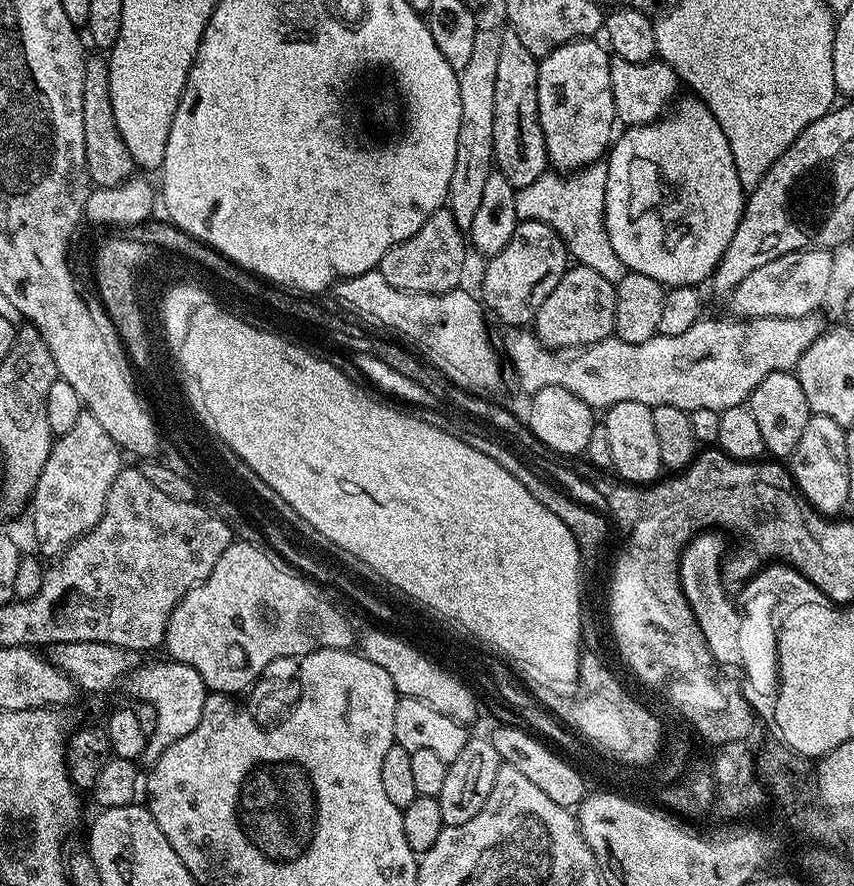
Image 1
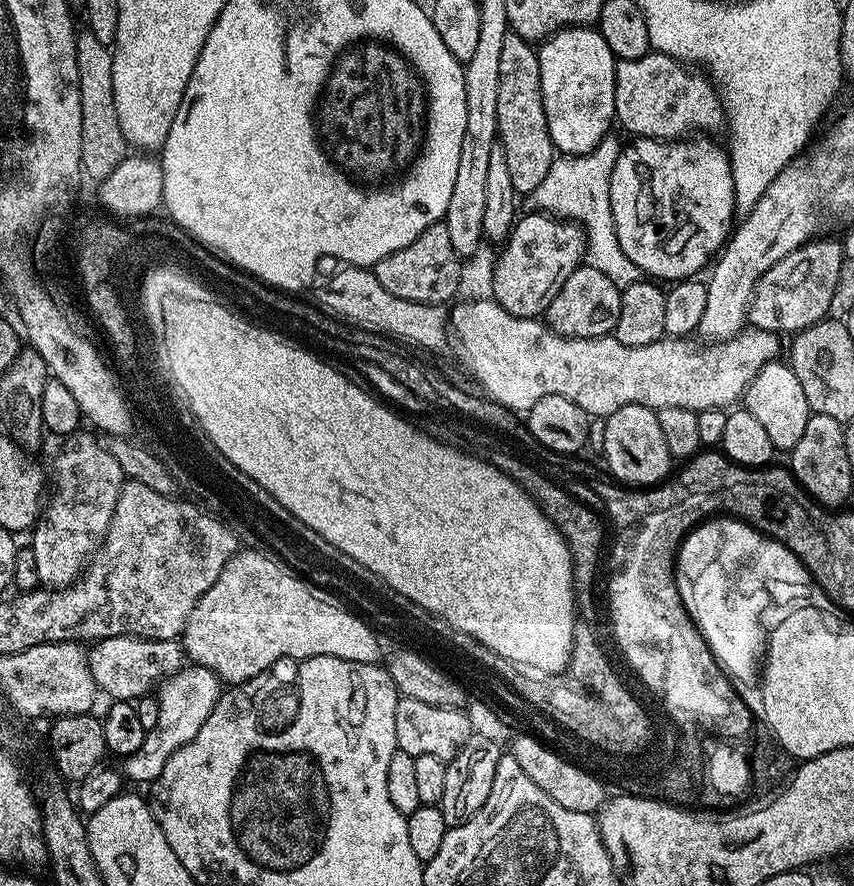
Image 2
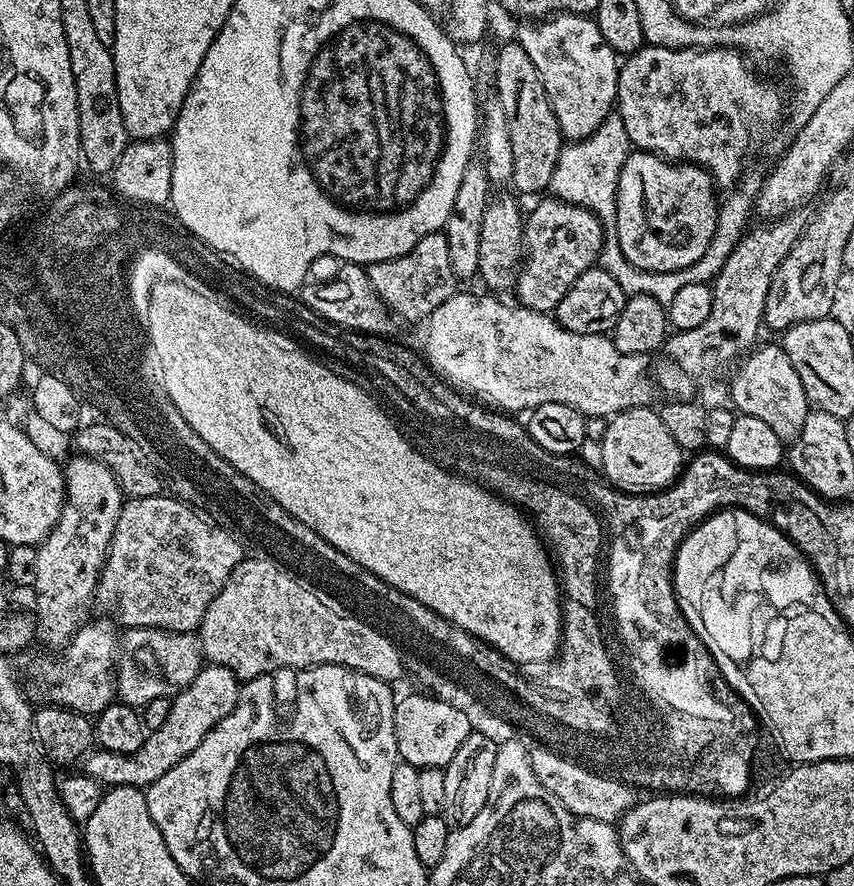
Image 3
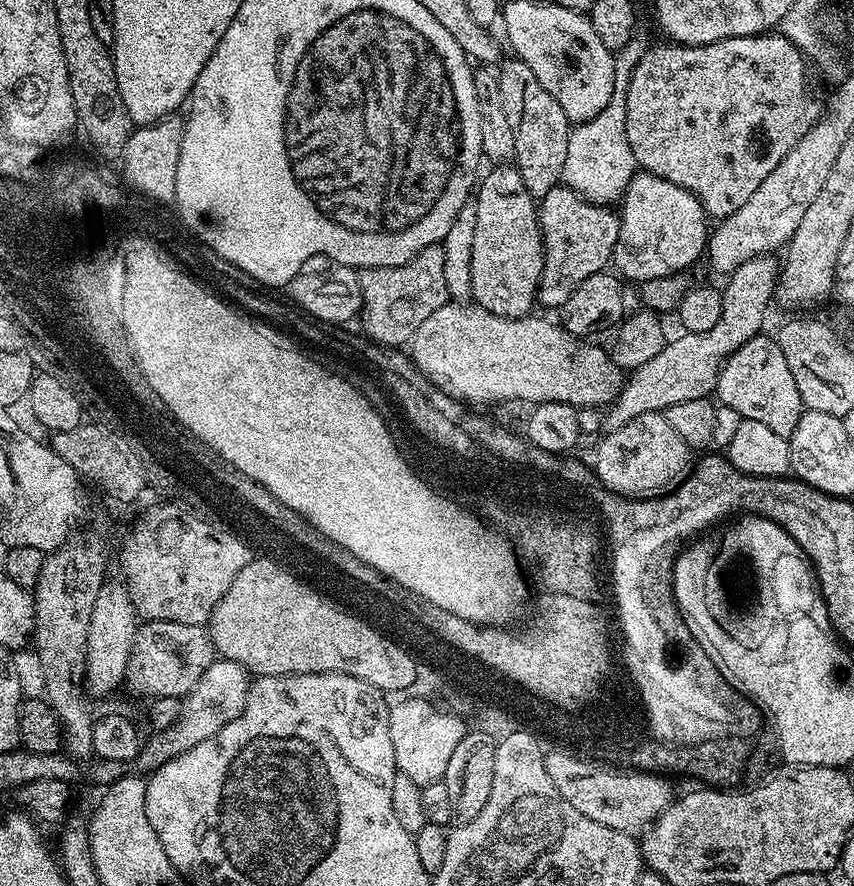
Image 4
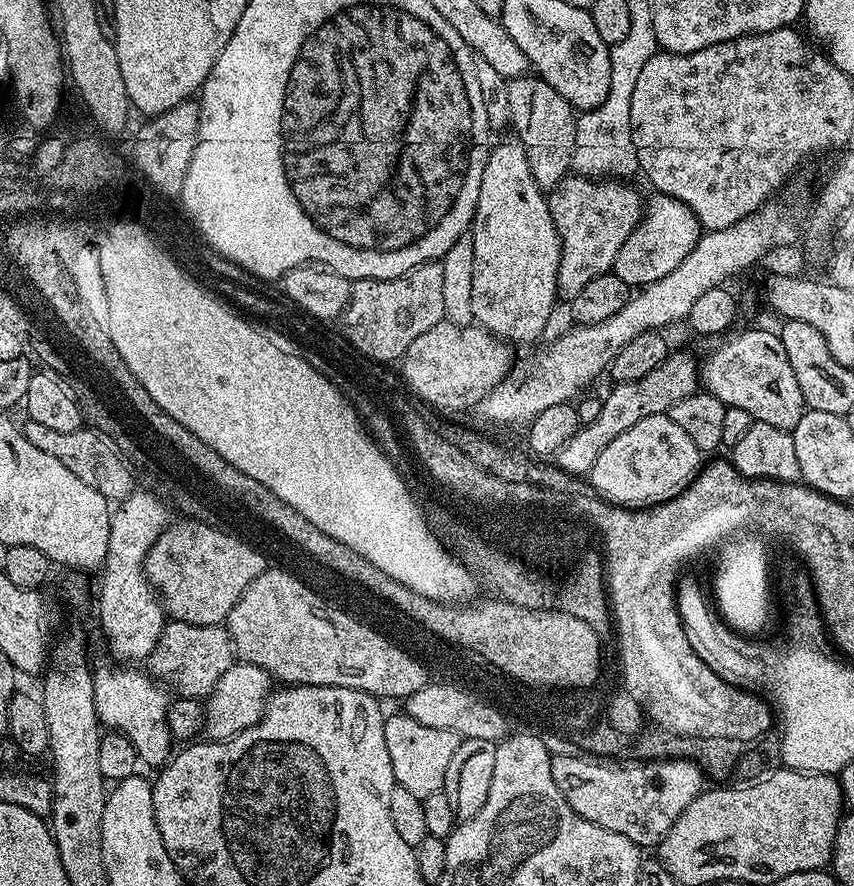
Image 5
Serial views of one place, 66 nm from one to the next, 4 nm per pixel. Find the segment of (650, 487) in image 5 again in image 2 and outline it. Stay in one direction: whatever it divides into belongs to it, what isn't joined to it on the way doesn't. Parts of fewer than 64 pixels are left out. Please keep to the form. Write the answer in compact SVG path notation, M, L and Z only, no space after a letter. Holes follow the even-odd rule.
M631 404L622 406L614 410L614 414L607 416L604 420L602 459L608 463L613 481L637 490L655 486L669 479L673 471L674 457L670 454L670 446L666 446L662 426L658 426L656 409Z

